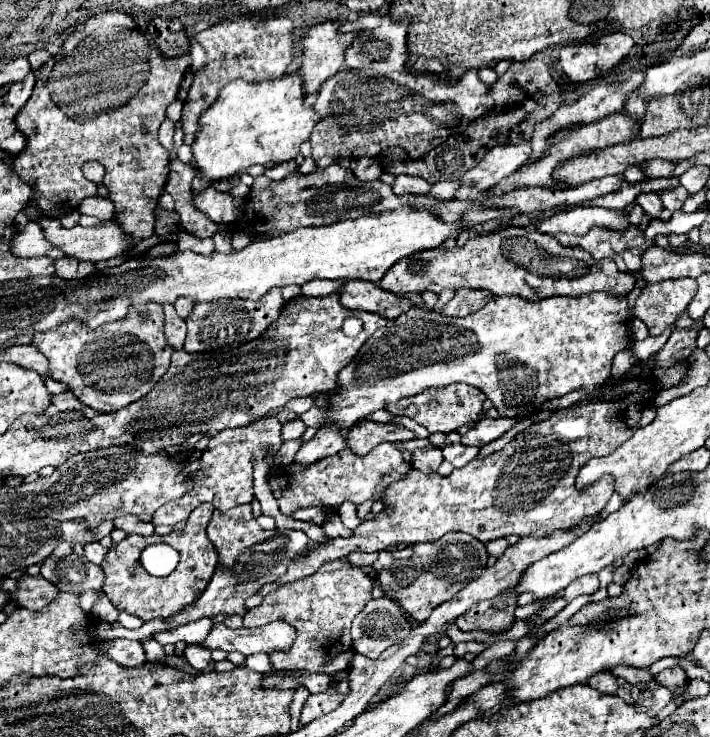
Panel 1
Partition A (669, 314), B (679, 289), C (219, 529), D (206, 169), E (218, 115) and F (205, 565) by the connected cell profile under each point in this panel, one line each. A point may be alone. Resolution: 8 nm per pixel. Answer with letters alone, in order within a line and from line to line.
A B
C
D E
F

